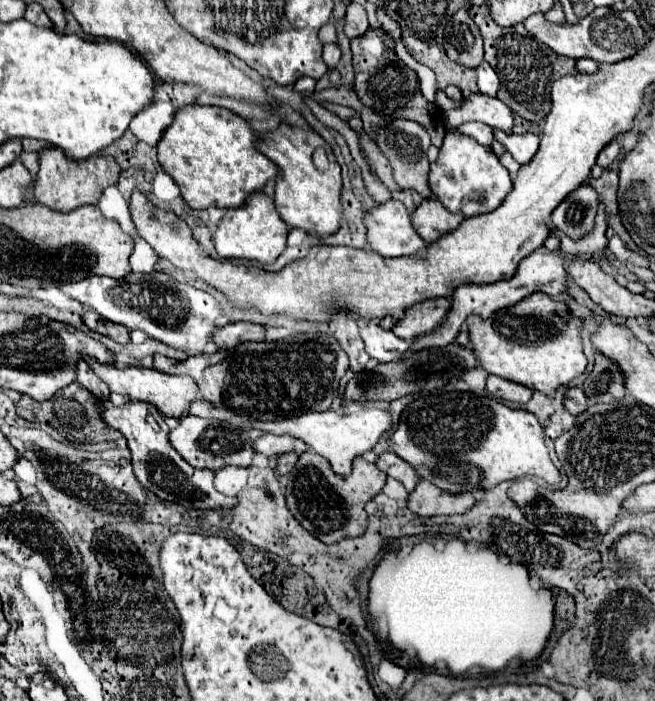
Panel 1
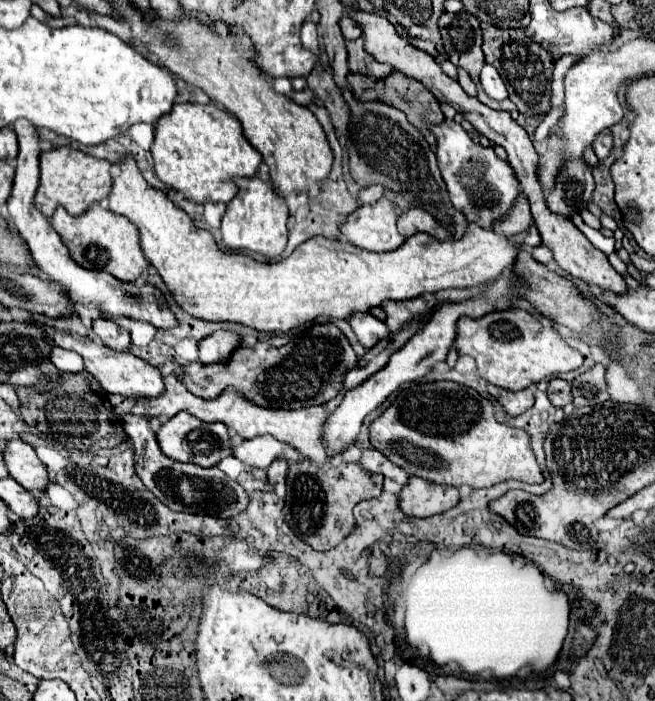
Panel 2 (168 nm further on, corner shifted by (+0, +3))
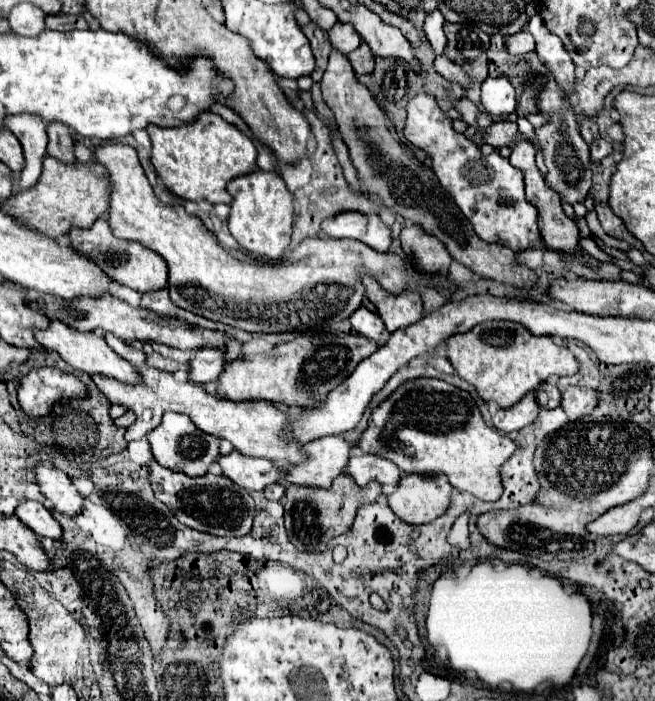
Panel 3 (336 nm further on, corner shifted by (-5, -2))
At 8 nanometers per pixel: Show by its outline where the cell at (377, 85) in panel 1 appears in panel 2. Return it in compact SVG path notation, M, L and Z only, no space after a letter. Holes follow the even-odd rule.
M363 37L355 41L347 41L347 53L349 53L349 69L351 73L365 73L375 79L383 79L389 75L389 67L375 61L365 49L363 49Z

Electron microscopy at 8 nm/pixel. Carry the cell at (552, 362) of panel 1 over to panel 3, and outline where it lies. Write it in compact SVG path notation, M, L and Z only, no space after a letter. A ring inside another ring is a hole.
M510 320L482 322L474 328L470 328L464 334L454 334L454 336L448 338L446 350L448 350L450 362L456 368L456 372L460 374L460 378L474 384L478 394L484 400L496 400L500 408L514 406L516 402L520 402L520 398L524 398L526 392L538 388L550 376L552 378L554 376L568 376L568 374L576 374L580 370L580 362L576 360L576 356L566 346L558 346L550 336L534 336L522 324L510 322Z

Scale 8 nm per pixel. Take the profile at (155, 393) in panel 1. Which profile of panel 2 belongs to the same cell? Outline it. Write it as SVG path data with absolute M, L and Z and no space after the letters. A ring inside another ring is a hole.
M55 331L53 333L53 341L63 347L63 349L71 349L75 353L79 353L83 357L85 363L85 371L89 375L93 375L101 387L107 393L119 393L123 397L159 397L165 391L163 385L163 377L161 371L153 365L149 365L147 361L135 357L133 353L125 351L125 353L117 353L109 347L105 347L101 341L89 341L89 339L75 339L71 333L67 331Z

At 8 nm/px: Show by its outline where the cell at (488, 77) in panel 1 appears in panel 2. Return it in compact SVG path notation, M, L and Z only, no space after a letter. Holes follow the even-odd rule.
M485 65L483 71L481 71L481 85L485 89L485 93L495 99L495 101L503 101L507 99L507 89L505 89L505 83L501 79L501 75L497 73L495 67L491 65Z

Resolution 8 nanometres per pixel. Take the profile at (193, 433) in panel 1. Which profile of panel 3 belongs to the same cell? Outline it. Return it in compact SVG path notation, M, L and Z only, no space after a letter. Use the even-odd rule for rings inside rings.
M166 412L162 424L148 434L148 442L152 446L152 454L160 466L170 470L178 470L190 476L202 476L208 472L208 466L220 458L220 438L206 434L194 426L194 422L186 414Z

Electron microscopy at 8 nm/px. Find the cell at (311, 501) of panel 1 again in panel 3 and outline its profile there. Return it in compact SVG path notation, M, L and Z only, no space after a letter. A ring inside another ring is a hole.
M340 474L332 486L326 488L312 488L312 486L286 486L286 502L284 502L284 522L288 530L290 542L298 550L306 552L324 552L328 542L346 530L350 530L356 510L360 504L376 502L382 496L382 486L378 482L366 484L366 488L360 488L348 474Z

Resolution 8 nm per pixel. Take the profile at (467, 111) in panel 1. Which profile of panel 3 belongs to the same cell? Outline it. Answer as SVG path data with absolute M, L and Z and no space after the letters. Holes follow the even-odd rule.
M436 56L436 62L434 62L434 66L436 66L436 70L448 80L448 82L456 82L460 88L470 88L470 76L462 70L462 68L458 68L458 66L454 66L454 62L450 62L446 56Z

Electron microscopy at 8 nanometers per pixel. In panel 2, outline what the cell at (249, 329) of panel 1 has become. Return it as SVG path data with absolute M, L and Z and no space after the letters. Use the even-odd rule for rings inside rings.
M215 331L199 341L199 363L221 363L239 347L239 335L231 331Z

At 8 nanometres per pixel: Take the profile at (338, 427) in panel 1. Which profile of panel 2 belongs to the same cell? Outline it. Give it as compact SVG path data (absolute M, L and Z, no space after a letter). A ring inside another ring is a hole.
M175 373L165 375L165 393L161 397L137 397L135 399L135 407L133 413L137 415L145 415L145 417L173 417L179 411L187 411L191 415L195 415L201 421L219 421L231 429L237 431L239 437L243 439L253 439L257 435L273 435L277 441L291 445L293 449L297 449L305 459L317 463L317 465L325 465L329 463L325 447L321 443L321 427L327 419L327 413L321 405L317 407L305 407L305 409L297 409L297 411L285 411L285 409L265 409L259 405L253 405L249 401L245 401L245 397L241 397L241 393L237 393L235 389L225 389L217 399L201 399L197 395L193 395L179 379Z

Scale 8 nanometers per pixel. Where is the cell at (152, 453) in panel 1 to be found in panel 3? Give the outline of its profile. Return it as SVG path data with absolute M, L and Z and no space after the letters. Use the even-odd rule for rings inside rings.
M152 460L148 480L152 484L156 498L164 502L182 524L194 530L210 532L216 536L242 536L242 534L248 534L252 528L254 500L242 486L238 486L226 476L204 474L204 476L192 478L182 472L178 474L174 470L168 470L160 466L156 460Z

